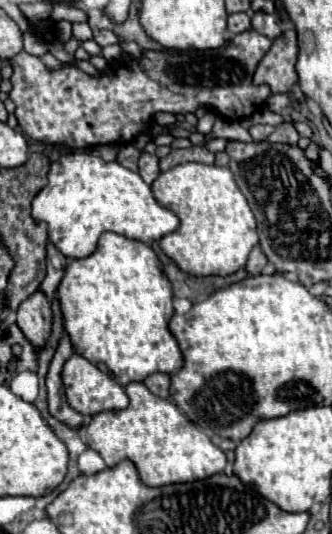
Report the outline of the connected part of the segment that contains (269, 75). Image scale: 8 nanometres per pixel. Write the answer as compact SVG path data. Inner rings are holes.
M286 30L278 40L272 42L272 48L260 60L254 72L254 82L268 84L274 94L288 92L298 82L298 74L294 68L296 60L298 60L296 30Z

